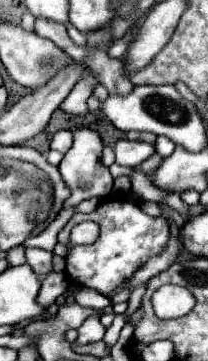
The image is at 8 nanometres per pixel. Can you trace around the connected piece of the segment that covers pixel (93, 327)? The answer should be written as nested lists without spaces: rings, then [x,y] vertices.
[[[110,305],[102,309],[101,313],[95,313],[95,315],[87,317],[87,319],[83,321],[83,325],[79,327],[79,337],[77,337],[77,343],[85,345],[85,343],[95,343],[95,341],[101,341],[101,339],[103,339],[103,335],[105,335],[105,327],[101,325],[99,317],[112,311],[113,307]]]

